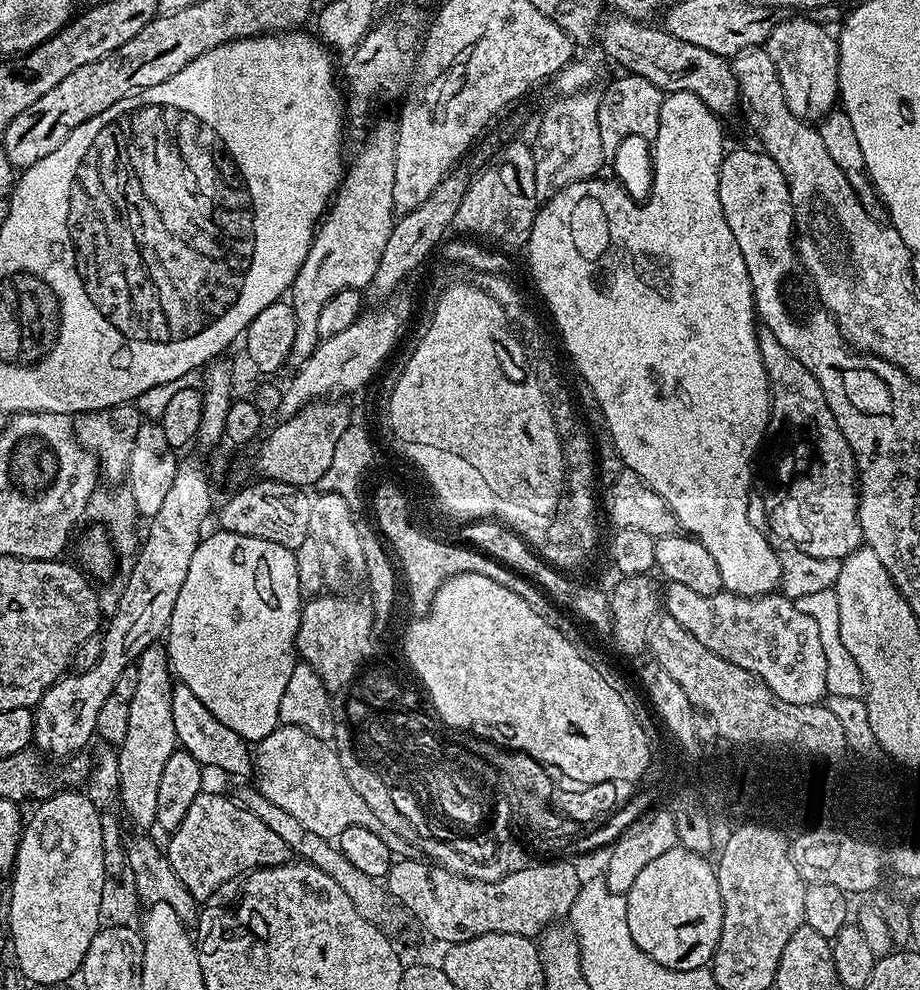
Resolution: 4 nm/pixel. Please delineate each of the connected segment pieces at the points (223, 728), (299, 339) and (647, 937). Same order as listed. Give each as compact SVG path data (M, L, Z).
M177 683L172 690L172 709L174 710L174 734L177 745L193 756L205 769L217 768L228 776L248 776L254 772L254 752L249 741L243 740L230 726L218 722L202 702L190 690L190 686Z
M380 120L372 128L372 133L364 140L364 149L356 156L356 161L351 161L350 167L347 169L346 175L334 197L334 203L329 207L326 215L323 217L322 223L317 227L316 235L312 237L312 245L306 254L306 262L302 262L302 266L298 270L298 274L294 278L290 289L290 303L294 314L298 318L298 331L294 334L294 346L292 347L291 363L298 366L302 362L306 362L306 358L310 358L310 354L314 354L314 350L320 344L320 335L318 334L318 317L322 311L322 306L326 306L326 302L330 302L330 298L334 298L334 294L338 294L338 290L346 290L347 288L367 289L368 284L374 278L374 270L378 270L378 262L382 262L382 250L386 250L386 241L390 238L390 230L394 223L394 217L397 215L398 209L394 202L394 150L398 142L398 134L396 133L396 120Z
M679 846L666 850L666 854L654 858L654 862L650 862L638 873L638 878L634 878L634 886L630 886L626 897L628 899L626 902L626 920L629 922L631 937L637 943L638 950L642 950L650 958L654 958L654 962L658 962L670 970L698 970L711 965L712 955L718 946L718 938L722 934L722 894L718 890L718 878L713 861L708 856L699 856Z

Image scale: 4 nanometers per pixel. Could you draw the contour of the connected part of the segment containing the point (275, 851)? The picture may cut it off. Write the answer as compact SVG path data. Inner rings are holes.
M209 790L194 798L182 824L167 839L166 855L170 866L174 874L178 874L182 886L186 886L198 902L211 901L231 876L239 877L254 868L287 864L293 859L286 842L282 842L282 838L278 838L262 818L254 818L254 814L250 814L250 810L243 808L233 797L231 800Z

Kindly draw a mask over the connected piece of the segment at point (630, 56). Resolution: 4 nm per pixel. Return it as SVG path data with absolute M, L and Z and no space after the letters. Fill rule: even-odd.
M613 15L613 20L605 19L598 28L600 48L612 60L625 64L629 73L654 82L661 92L689 92L698 94L710 111L721 118L727 118L732 111L737 111L740 104L740 91L736 76L729 61L712 51L702 50L682 38L674 38L663 27L648 28L647 23L630 20L626 16Z

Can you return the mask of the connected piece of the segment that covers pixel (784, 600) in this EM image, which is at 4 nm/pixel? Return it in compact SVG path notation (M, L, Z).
M668 584L662 592L662 604L667 615L673 616L706 650L714 650L726 662L750 670L782 702L795 704L819 704L829 693L826 686L826 654L822 650L822 638L818 638L818 625L810 614L802 614L795 600L783 594L766 596L736 596L732 592L720 591L713 596L698 594L681 584Z

